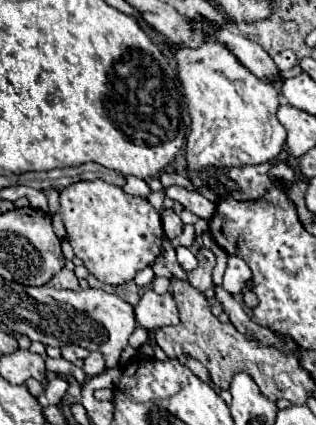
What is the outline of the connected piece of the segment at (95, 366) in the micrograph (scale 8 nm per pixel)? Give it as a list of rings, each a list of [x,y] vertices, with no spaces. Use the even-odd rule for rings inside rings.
[[[90,352],[90,356],[84,360],[82,364],[82,370],[88,374],[88,376],[96,376],[100,372],[106,370],[104,366],[104,356],[100,352]]]

